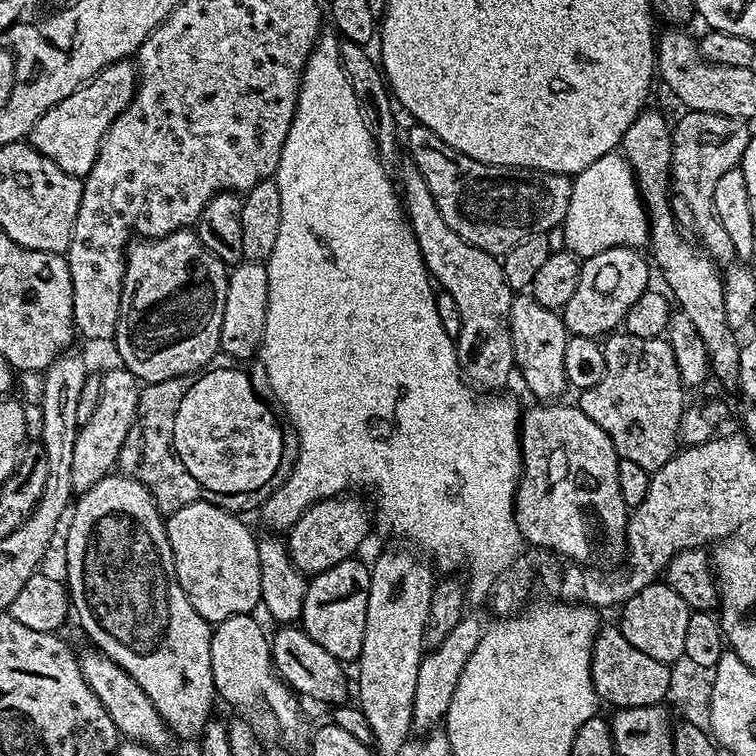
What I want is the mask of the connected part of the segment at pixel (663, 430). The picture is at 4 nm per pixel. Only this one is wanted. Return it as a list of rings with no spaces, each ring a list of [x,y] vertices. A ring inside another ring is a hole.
[[[612,334],[603,341],[605,354],[605,374],[597,385],[579,393],[578,407],[584,411],[586,418],[598,426],[610,438],[617,456],[642,466],[649,474],[658,471],[678,451],[680,423],[683,420],[686,403],[684,392],[686,385],[678,374],[678,362],[674,350],[664,338],[638,338],[627,334]]]

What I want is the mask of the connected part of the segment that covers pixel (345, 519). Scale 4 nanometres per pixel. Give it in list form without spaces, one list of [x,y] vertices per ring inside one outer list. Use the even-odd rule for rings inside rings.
[[[341,494],[328,500],[319,500],[317,504],[309,504],[286,532],[288,553],[299,572],[309,577],[316,576],[322,570],[330,570],[330,566],[338,566],[338,562],[346,562],[357,555],[360,543],[368,536],[370,528],[370,508],[359,500],[356,494]]]

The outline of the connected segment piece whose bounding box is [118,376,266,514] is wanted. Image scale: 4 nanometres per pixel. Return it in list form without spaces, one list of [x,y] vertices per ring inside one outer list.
[[[188,376],[170,378],[166,382],[149,384],[140,393],[140,401],[136,412],[136,421],[130,426],[129,436],[122,446],[118,468],[123,475],[142,482],[156,499],[156,507],[161,513],[177,512],[182,506],[205,500],[226,508],[229,512],[245,514],[251,508],[263,505],[266,496],[263,491],[253,490],[249,496],[216,496],[216,492],[208,492],[204,484],[196,484],[188,472],[184,472],[184,464],[168,452],[168,440],[172,440],[172,408],[176,408],[176,400],[180,400],[180,392],[184,392],[184,384],[188,384]]]

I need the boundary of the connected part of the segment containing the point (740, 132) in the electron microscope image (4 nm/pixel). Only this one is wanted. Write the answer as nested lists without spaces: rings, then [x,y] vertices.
[[[685,111],[680,121],[672,128],[672,175],[670,177],[670,199],[672,213],[677,225],[717,265],[728,266],[737,255],[735,242],[730,240],[726,229],[715,213],[714,198],[721,191],[720,179],[740,163],[748,145],[749,125],[722,114]]]

